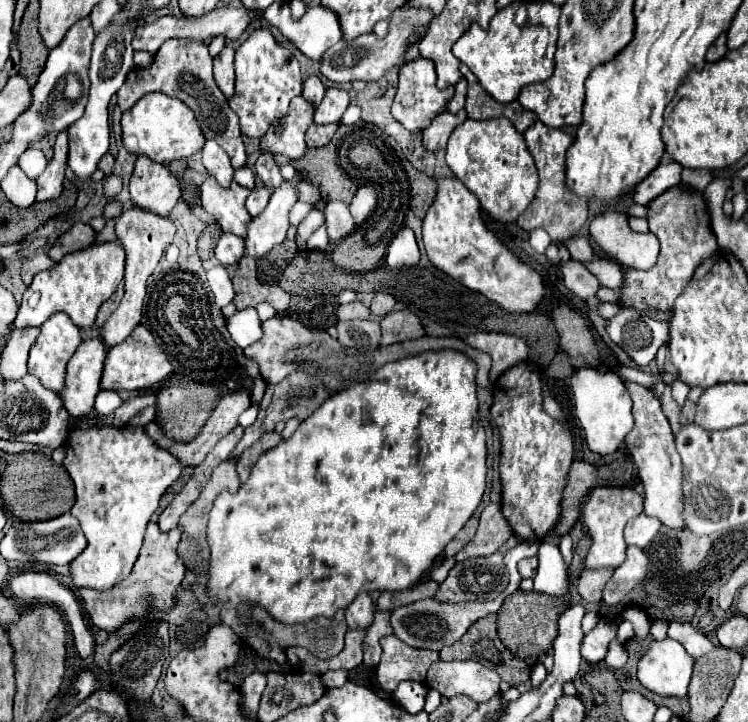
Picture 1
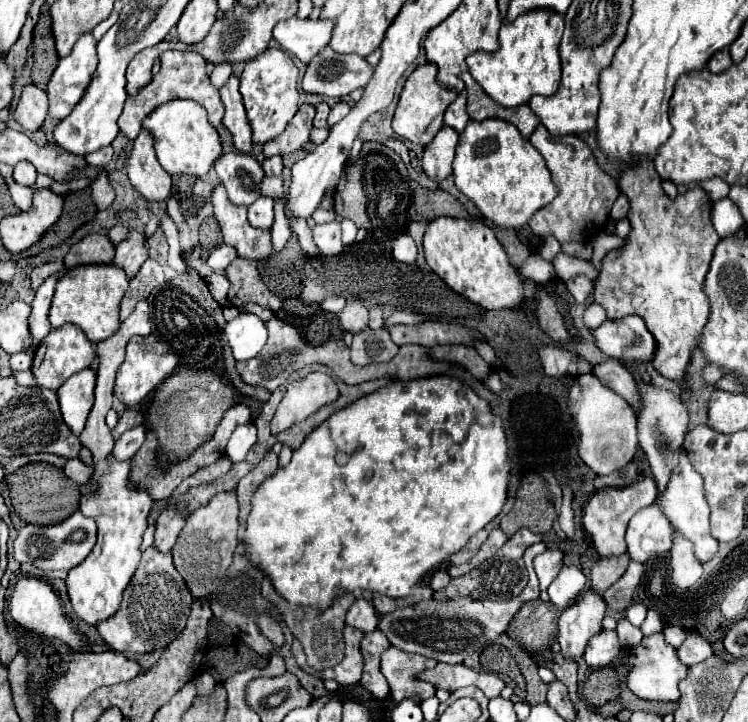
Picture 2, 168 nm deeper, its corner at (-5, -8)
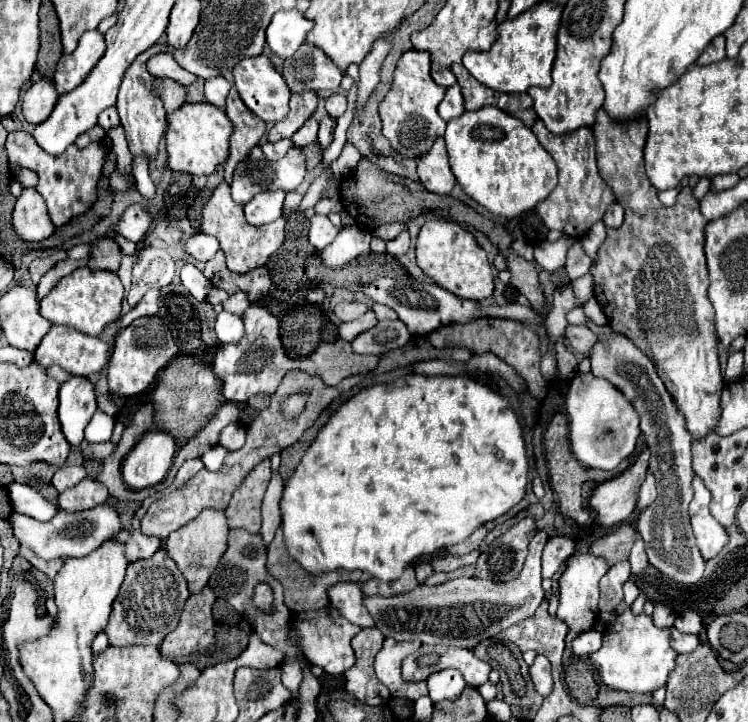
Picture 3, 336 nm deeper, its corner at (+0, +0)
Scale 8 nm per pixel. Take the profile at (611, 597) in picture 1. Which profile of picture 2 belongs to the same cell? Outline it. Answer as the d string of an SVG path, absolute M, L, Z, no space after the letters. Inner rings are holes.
M630 560L626 574L624 574L616 584L612 584L612 586L606 590L606 594L604 594L606 606L612 608L612 610L618 610L618 612L626 610L626 608L630 606L630 602L632 602L634 590L636 590L638 584L640 584L642 574L644 574L644 566L638 564L638 562L634 562L634 560Z

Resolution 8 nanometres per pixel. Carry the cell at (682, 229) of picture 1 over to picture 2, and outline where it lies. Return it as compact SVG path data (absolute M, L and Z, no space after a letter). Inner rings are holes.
M640 158L634 166L624 168L618 184L630 200L628 220L632 232L628 234L626 246L610 250L604 256L600 278L594 286L594 302L606 310L610 320L628 314L642 316L648 330L658 340L658 352L654 356L656 370L662 376L680 382L690 360L690 348L696 346L698 334L702 332L710 312L708 298L702 294L702 282L714 248L720 242L710 220L712 200L700 186L670 198L662 190L660 176L648 158ZM640 244L646 244L642 254ZM622 276L632 276L636 284L632 292L622 292Z

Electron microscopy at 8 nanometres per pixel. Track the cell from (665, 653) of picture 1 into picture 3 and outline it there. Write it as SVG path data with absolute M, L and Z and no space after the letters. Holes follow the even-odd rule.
M625 608L617 614L613 624L607 624L603 632L603 646L589 656L591 664L599 670L599 678L605 686L625 692L653 692L659 686L665 686L667 676L675 668L677 652L669 644L671 630L657 628L647 614L633 614L631 608Z

